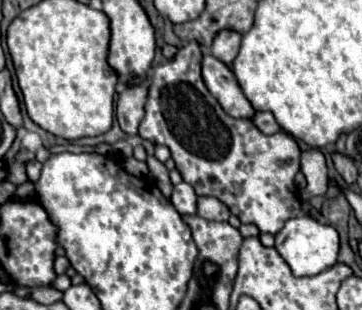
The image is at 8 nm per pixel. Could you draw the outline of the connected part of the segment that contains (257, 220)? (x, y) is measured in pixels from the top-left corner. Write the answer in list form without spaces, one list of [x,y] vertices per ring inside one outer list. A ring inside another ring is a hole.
[[[191,40],[171,62],[153,68],[153,78],[149,74],[149,94],[145,102],[145,116],[139,126],[139,136],[171,150],[175,168],[181,172],[187,184],[193,184],[197,196],[219,198],[241,222],[255,224],[261,234],[275,236],[287,220],[301,214],[301,200],[295,186],[295,174],[301,170],[301,150],[297,142],[285,132],[265,136],[251,120],[237,120],[229,116],[207,90],[201,78],[201,60],[201,44]]]

